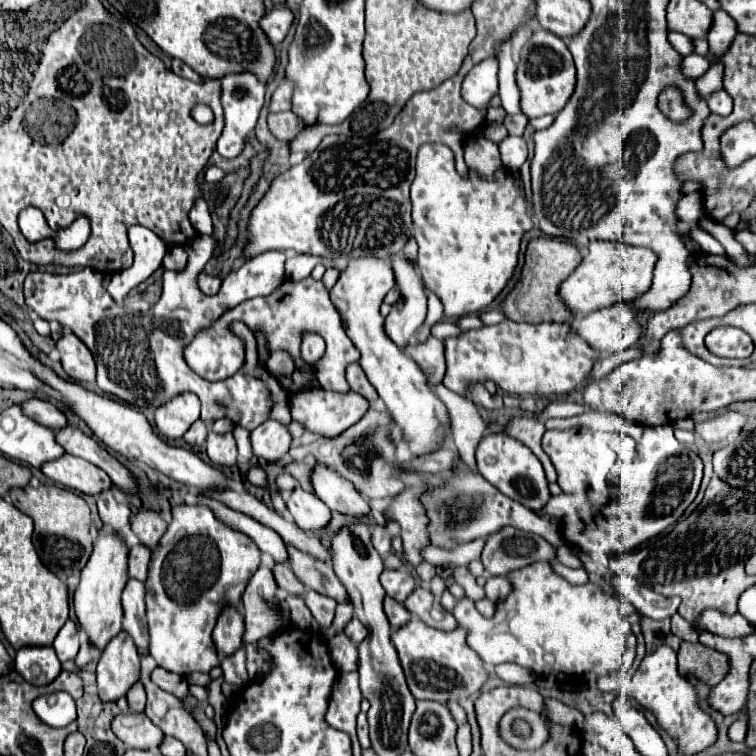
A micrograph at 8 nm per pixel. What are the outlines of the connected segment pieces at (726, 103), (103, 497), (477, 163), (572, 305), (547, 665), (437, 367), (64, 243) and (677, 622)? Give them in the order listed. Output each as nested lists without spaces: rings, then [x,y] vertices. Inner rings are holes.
[[[717,91],[715,95],[711,95],[707,103],[709,103],[709,109],[721,117],[727,117],[727,113],[733,111],[733,101],[731,101],[729,93],[725,93],[725,91]]]
[[[105,489],[97,495],[97,509],[105,527],[109,527],[111,531],[125,533],[129,529],[131,509],[113,497],[113,489]]]
[[[469,138],[464,145],[464,160],[471,171],[487,181],[502,167],[497,144],[486,138]]]
[[[591,241],[583,263],[561,283],[559,293],[565,305],[569,305],[569,309],[577,315],[587,315],[619,301],[633,301],[651,287],[655,263],[657,253],[653,253],[651,249],[625,245],[621,241]]]
[[[533,563],[525,569],[517,569],[511,573],[511,583],[513,583],[513,591],[501,603],[497,603],[495,615],[491,619],[485,619],[475,609],[475,603],[465,597],[459,599],[457,605],[453,607],[453,617],[459,621],[461,627],[469,631],[467,645],[485,663],[489,665],[499,665],[505,661],[517,663],[521,667],[531,669],[539,677],[553,679],[557,683],[589,671],[597,675],[609,675],[619,669],[629,625],[625,623],[625,607],[617,597],[605,593],[593,583],[581,587],[569,585],[565,579],[553,573],[551,563]]]
[[[429,337],[425,343],[417,343],[417,345],[409,345],[405,347],[405,353],[409,353],[419,367],[425,371],[427,379],[431,385],[437,385],[439,381],[443,381],[445,375],[445,355],[443,355],[443,341]]]
[[[79,215],[67,229],[63,229],[59,233],[53,233],[53,239],[55,239],[59,249],[73,251],[73,249],[83,247],[83,243],[89,239],[89,233],[91,233],[91,227],[89,227],[87,217]]]
[[[673,615],[671,625],[673,625],[673,633],[679,635],[681,639],[685,639],[685,641],[697,641],[699,639],[699,631],[693,629],[681,615]]]

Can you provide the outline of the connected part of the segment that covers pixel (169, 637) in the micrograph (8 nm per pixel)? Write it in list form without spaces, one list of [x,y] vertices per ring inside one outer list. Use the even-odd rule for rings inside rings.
[[[177,505],[171,509],[171,515],[171,523],[163,533],[161,543],[157,543],[157,549],[151,553],[149,575],[145,579],[147,597],[153,597],[153,601],[145,601],[149,653],[159,667],[187,677],[195,671],[209,673],[213,667],[219,667],[219,655],[213,645],[211,631],[225,607],[241,603],[241,593],[245,591],[249,577],[259,567],[261,551],[257,551],[257,545],[253,545],[249,537],[243,537],[241,533],[219,523],[203,505]]]

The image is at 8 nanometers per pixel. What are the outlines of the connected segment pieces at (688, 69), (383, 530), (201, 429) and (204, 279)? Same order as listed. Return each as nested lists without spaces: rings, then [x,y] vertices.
[[[687,55],[687,57],[683,57],[681,67],[683,67],[683,73],[687,77],[697,79],[709,69],[709,59],[705,55]]]
[[[387,521],[387,527],[375,525],[371,529],[371,541],[373,547],[379,551],[379,555],[387,555],[391,549],[391,539],[399,535],[399,527],[393,521]]]
[[[199,419],[195,421],[189,431],[185,433],[185,441],[191,445],[191,447],[201,447],[205,443],[205,437],[207,437],[207,425]]]
[[[199,273],[199,277],[197,277],[197,285],[199,285],[199,289],[201,289],[205,295],[215,295],[215,293],[219,291],[221,279],[219,279],[219,277],[205,275],[205,273]]]

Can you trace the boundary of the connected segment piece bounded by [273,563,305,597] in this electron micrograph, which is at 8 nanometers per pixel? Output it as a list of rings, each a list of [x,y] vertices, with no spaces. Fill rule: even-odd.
[[[281,563],[275,565],[273,567],[273,575],[277,579],[279,589],[283,589],[283,591],[287,591],[291,595],[297,595],[297,597],[305,593],[305,585],[297,577],[293,577],[293,571],[291,571],[289,565],[281,565]]]

